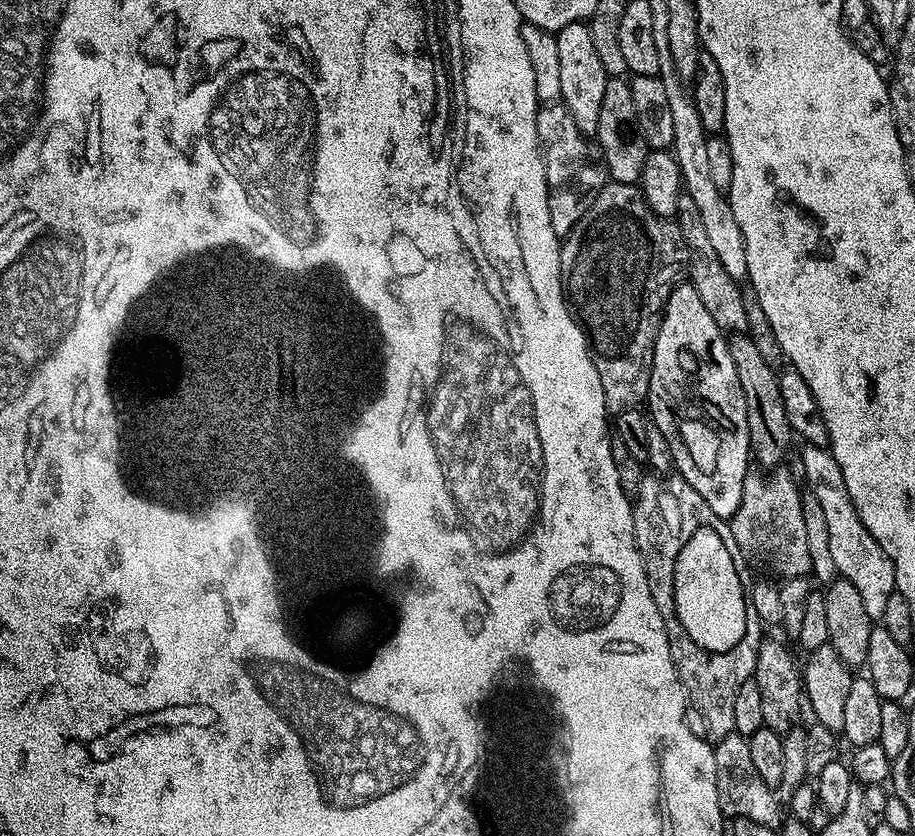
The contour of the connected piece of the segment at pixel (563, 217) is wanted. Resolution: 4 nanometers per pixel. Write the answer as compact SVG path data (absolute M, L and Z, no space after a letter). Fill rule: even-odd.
M563 102L543 105L536 113L536 137L544 158L544 173L548 183L550 226L561 238L582 218L588 208L588 199L595 196L606 183L604 162L593 141L585 132L578 130L570 110Z

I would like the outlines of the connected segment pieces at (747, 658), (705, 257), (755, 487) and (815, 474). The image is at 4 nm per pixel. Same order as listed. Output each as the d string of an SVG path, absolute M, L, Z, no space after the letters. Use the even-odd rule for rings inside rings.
M693 638L689 640L676 640L676 652L680 652L680 656L675 656L672 661L676 667L676 672L680 676L680 683L686 689L686 700L694 711L700 715L700 720L704 723L703 731L707 733L713 741L718 741L724 736L731 734L734 728L734 700L738 695L739 687L747 680L753 679L756 670L756 655L760 649L761 640L745 640L742 638L733 649L728 652L711 652L708 649L702 649ZM692 660L700 660L700 664L708 664L708 668L692 668Z
M687 194L680 195L674 219L680 225L682 238L690 253L686 272L694 290L698 290L698 298L702 298L702 306L706 306L710 318L718 322L721 332L725 334L747 333L746 306L741 285L734 278L730 278L730 274L726 274L726 270L722 268L722 262L718 260L718 254L714 254L702 218L698 215L698 205L694 203L694 198L690 198Z
M777 466L765 472L749 470L742 486L742 502L730 517L741 557L760 572L780 576L781 581L807 577L812 570L810 549L806 546L806 518L802 518L802 488L800 492L786 469Z
M828 448L803 449L800 464L804 467L804 476L808 479L807 491L818 498L818 506L822 506L822 515L826 517L826 527L830 534L830 558L834 558L837 573L858 589L862 598L862 606L866 606L866 614L876 622L882 610L886 610L886 602L890 594L896 591L896 568L890 558L878 546L874 534L862 526L862 518L858 518L858 510L854 502L850 502L850 490L846 490L846 478L842 478L842 470L832 457Z

